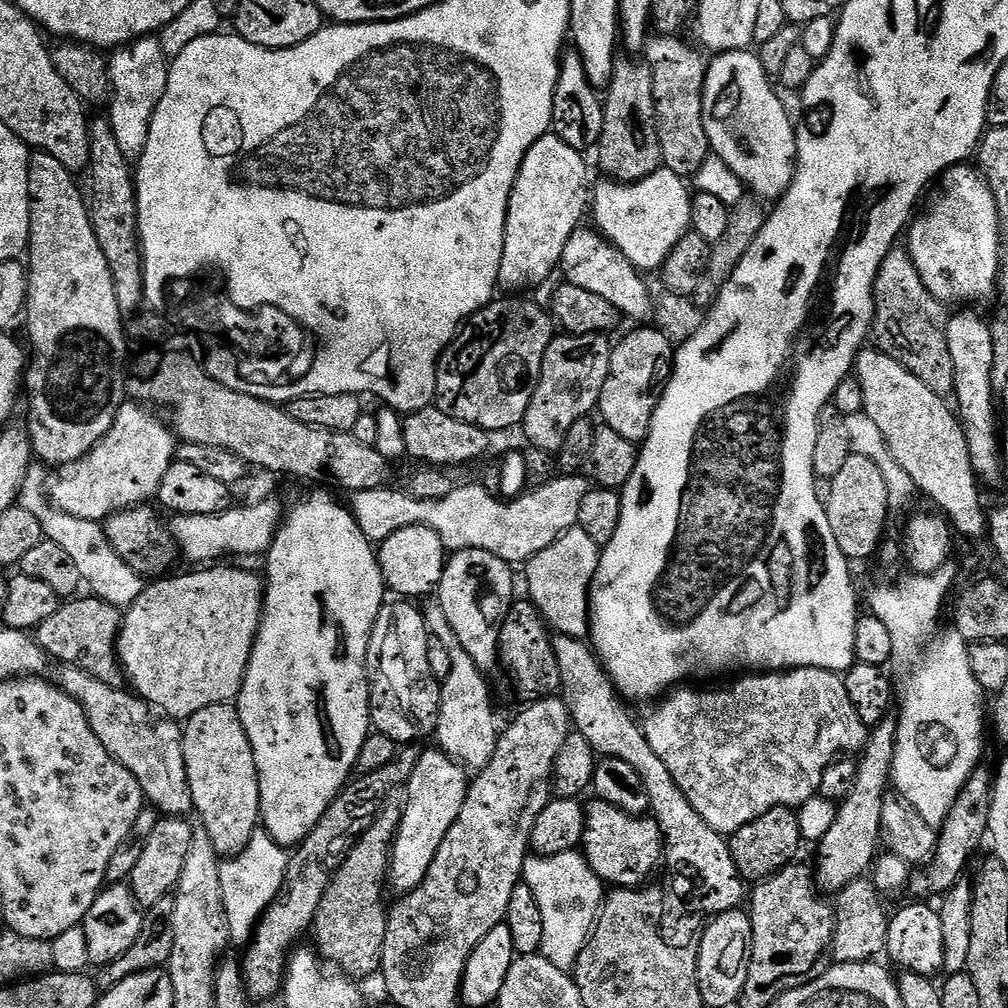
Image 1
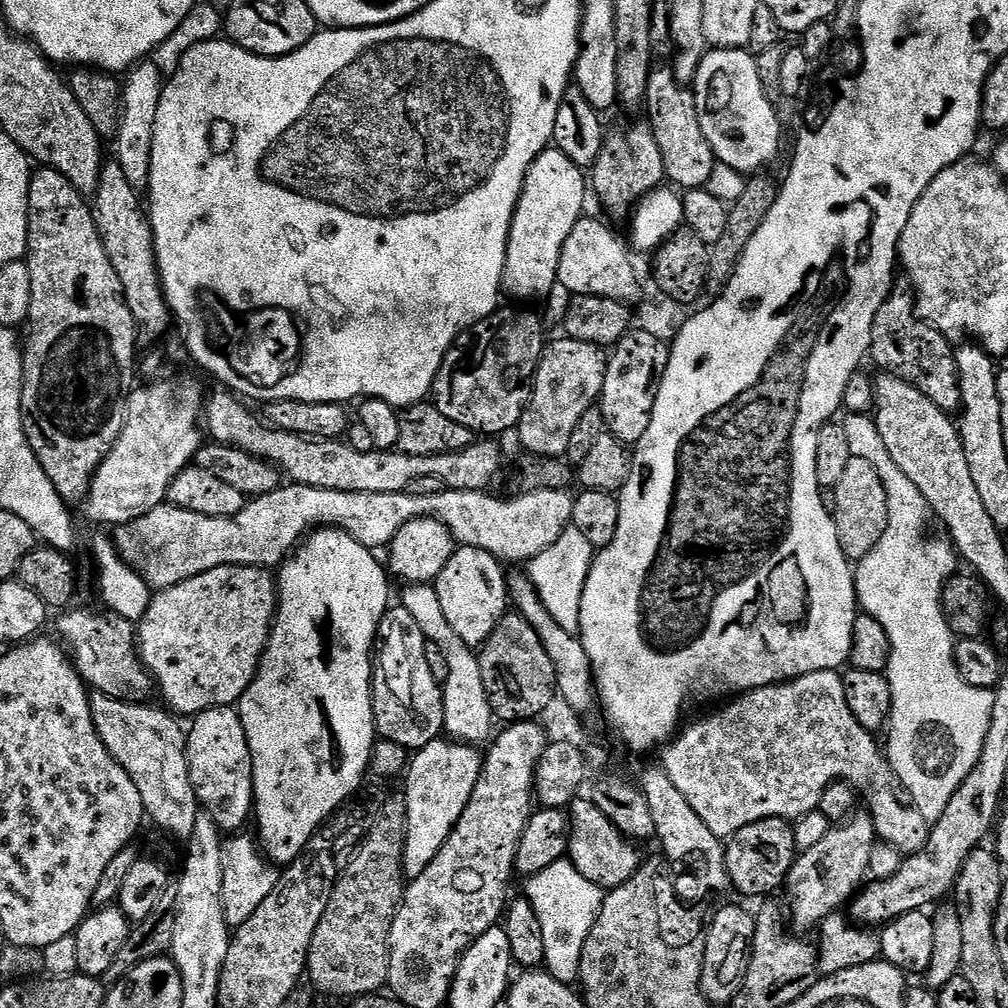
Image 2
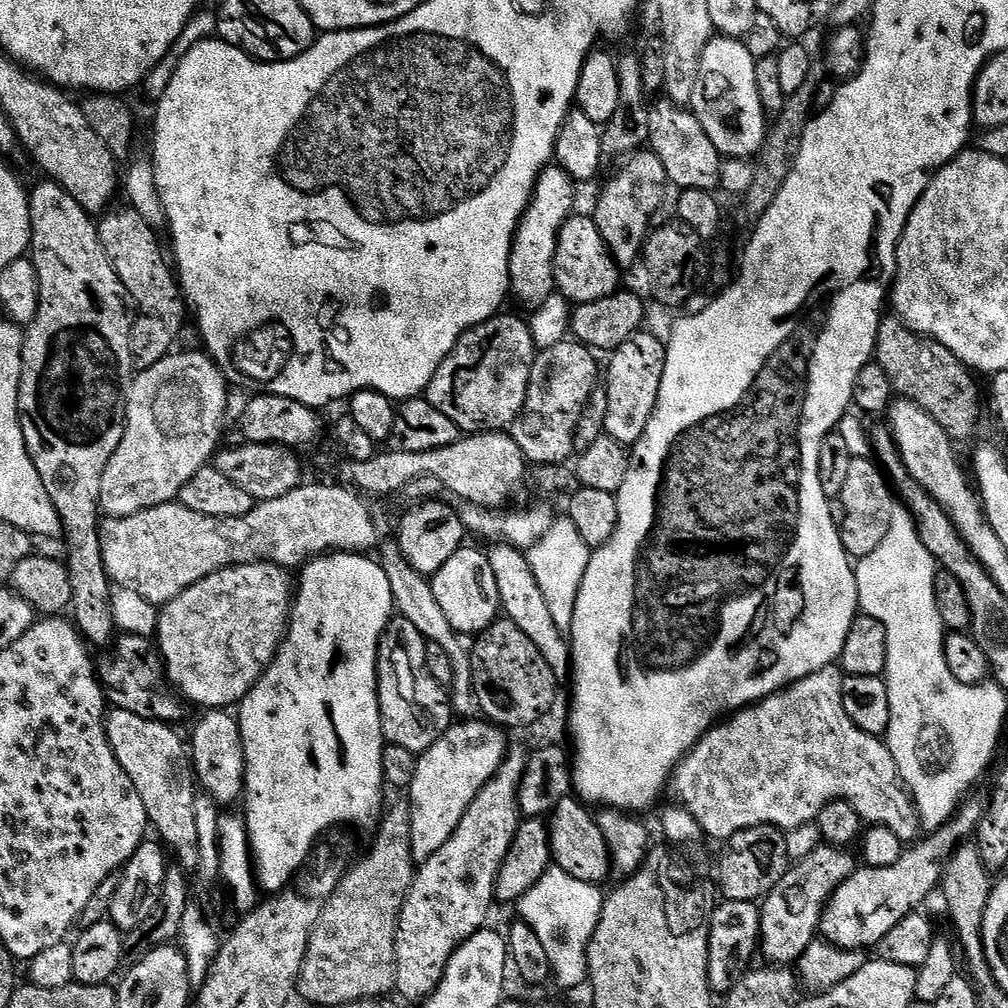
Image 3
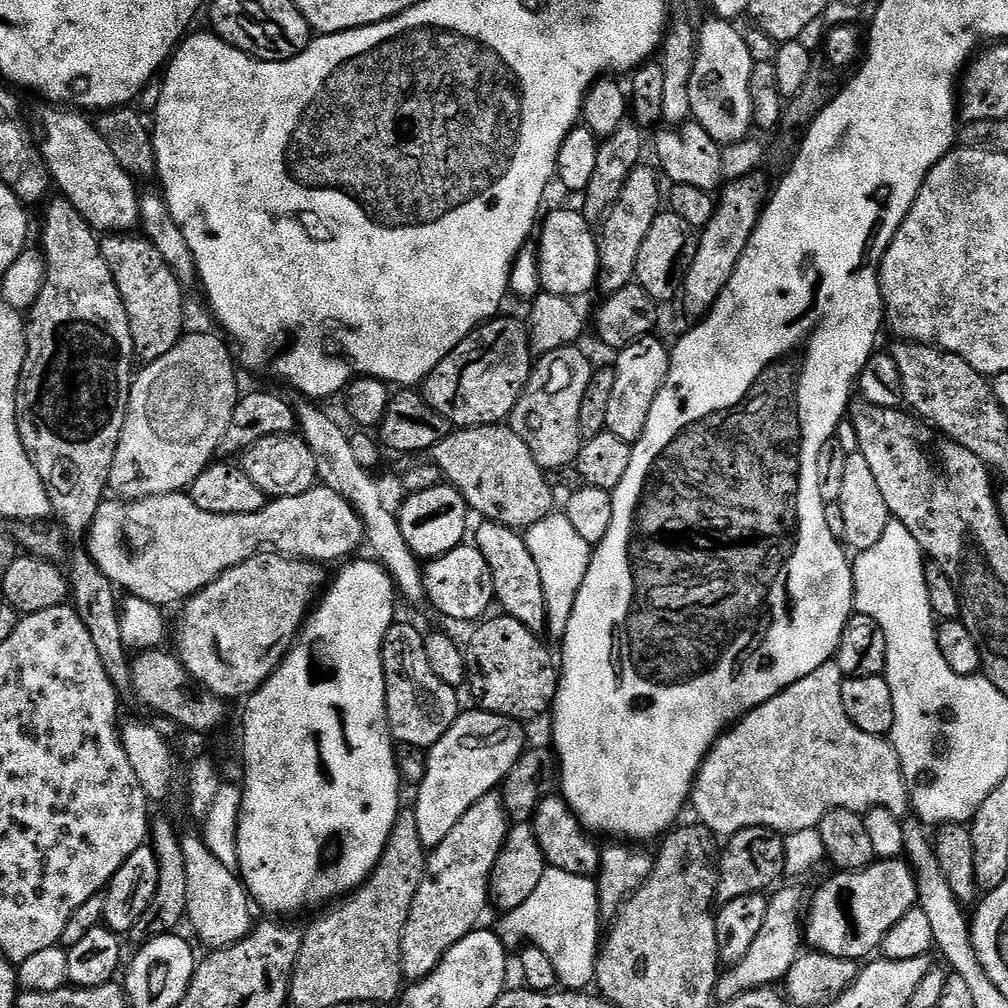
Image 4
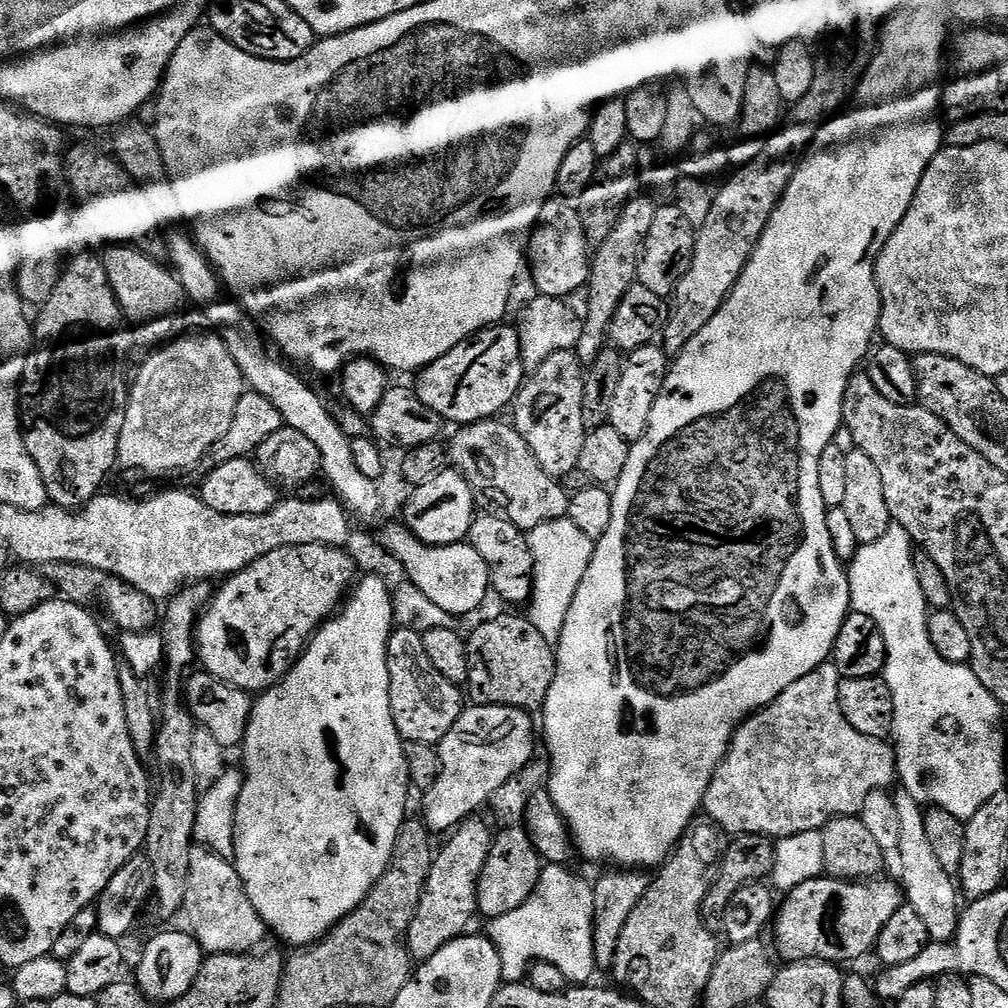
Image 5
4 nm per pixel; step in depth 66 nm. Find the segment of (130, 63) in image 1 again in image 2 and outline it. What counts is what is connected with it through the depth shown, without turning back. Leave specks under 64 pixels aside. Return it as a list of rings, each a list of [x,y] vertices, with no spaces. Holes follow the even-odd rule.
[[[141,62],[131,69],[122,80],[122,99],[120,101],[120,125],[114,137],[116,156],[114,162],[122,166],[126,182],[137,190],[147,189],[150,176],[150,154],[154,146],[154,122],[158,118],[158,102],[164,93],[166,78],[156,65]]]

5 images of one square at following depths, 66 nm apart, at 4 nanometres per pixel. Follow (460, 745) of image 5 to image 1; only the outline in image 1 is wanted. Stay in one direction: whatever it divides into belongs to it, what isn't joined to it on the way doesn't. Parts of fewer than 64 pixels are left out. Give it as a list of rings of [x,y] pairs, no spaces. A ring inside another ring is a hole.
[[[425,750],[418,766],[414,766],[414,774],[406,781],[408,801],[403,801],[404,813],[396,839],[392,841],[392,858],[388,861],[388,879],[400,894],[413,892],[422,878],[426,878],[426,870],[430,870],[430,862],[434,862],[442,838],[446,838],[450,826],[454,826],[462,802],[466,802],[469,783],[470,776],[464,765],[439,750]]]

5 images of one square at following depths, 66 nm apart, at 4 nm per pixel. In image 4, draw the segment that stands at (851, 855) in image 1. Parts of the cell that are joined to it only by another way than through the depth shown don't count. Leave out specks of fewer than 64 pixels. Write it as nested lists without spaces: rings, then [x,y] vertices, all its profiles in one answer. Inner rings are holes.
[[[779,888],[768,896],[766,922],[762,930],[758,930],[758,938],[754,938],[750,950],[746,950],[742,962],[721,971],[717,979],[715,999],[719,1003],[721,1000],[721,1005],[727,1006],[734,998],[755,988],[766,988],[783,981],[790,966],[794,966],[796,959],[802,955],[802,921],[806,916],[806,892],[804,896],[800,888]]]

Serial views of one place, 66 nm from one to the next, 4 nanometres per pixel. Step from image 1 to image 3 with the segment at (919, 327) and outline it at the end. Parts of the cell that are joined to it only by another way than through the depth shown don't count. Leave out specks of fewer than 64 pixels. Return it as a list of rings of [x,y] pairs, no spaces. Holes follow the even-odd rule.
[[[888,314],[880,322],[874,360],[884,370],[893,393],[897,397],[912,400],[922,410],[926,410],[954,441],[968,440],[975,434],[976,427],[980,424],[980,388],[976,385],[977,377],[954,353],[946,350],[946,346],[942,346],[937,340],[932,340],[928,336],[923,336],[921,332],[908,328],[899,316]]]

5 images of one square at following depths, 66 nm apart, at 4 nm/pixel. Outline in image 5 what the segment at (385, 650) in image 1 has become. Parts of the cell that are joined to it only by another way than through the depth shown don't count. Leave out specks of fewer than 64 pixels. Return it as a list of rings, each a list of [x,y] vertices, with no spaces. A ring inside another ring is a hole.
[[[397,627],[393,631],[388,640],[388,669],[390,710],[394,714],[394,726],[398,726],[400,737],[409,744],[422,742],[439,745],[440,740],[450,734],[454,722],[458,722],[464,713],[465,693],[457,685],[442,678],[438,670],[434,670],[434,662],[426,658],[424,637],[413,628]]]

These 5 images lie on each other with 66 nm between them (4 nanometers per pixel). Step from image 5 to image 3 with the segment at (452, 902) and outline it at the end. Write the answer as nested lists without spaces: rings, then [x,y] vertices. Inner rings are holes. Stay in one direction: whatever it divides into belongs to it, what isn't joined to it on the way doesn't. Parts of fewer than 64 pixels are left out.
[[[513,743],[504,756],[502,766],[486,786],[470,802],[466,814],[462,814],[462,822],[458,822],[458,830],[450,834],[446,846],[438,850],[429,860],[419,865],[414,882],[408,891],[406,902],[402,906],[400,926],[396,929],[396,986],[395,991],[405,1001],[423,1002],[442,982],[442,974],[458,946],[466,942],[475,932],[481,931],[488,920],[488,911],[496,900],[496,879],[498,870],[506,858],[506,850],[510,850],[510,842],[514,842],[514,834],[522,819],[520,810],[520,783],[528,765],[529,753],[524,752],[520,744]]]

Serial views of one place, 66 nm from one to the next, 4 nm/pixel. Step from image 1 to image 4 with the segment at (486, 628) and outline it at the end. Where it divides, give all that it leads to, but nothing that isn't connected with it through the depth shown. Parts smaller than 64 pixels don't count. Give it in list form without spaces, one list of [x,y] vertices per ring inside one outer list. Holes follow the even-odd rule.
[[[461,546],[445,556],[437,556],[423,565],[424,591],[427,603],[432,603],[444,616],[452,620],[479,621],[488,607],[493,607],[492,575],[486,558],[474,546]]]

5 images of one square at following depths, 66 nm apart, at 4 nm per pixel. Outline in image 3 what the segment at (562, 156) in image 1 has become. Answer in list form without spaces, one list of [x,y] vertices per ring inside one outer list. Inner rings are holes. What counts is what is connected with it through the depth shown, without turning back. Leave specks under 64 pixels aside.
[[[551,164],[540,172],[532,192],[531,202],[524,211],[512,240],[510,262],[508,263],[509,289],[514,296],[537,308],[547,296],[555,291],[553,282],[553,256],[557,246],[557,234],[573,213],[574,182],[559,167]]]

